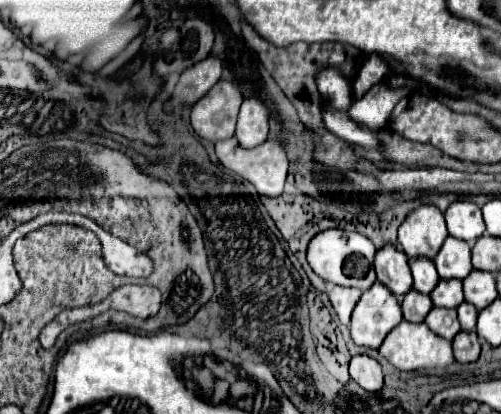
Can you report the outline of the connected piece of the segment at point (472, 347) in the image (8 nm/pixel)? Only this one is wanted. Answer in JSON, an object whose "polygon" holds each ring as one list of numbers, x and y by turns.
{"polygon":[[460,332,454,338,452,348,454,348,454,356,460,364,476,362,480,356,480,342,478,342,476,332]]}

